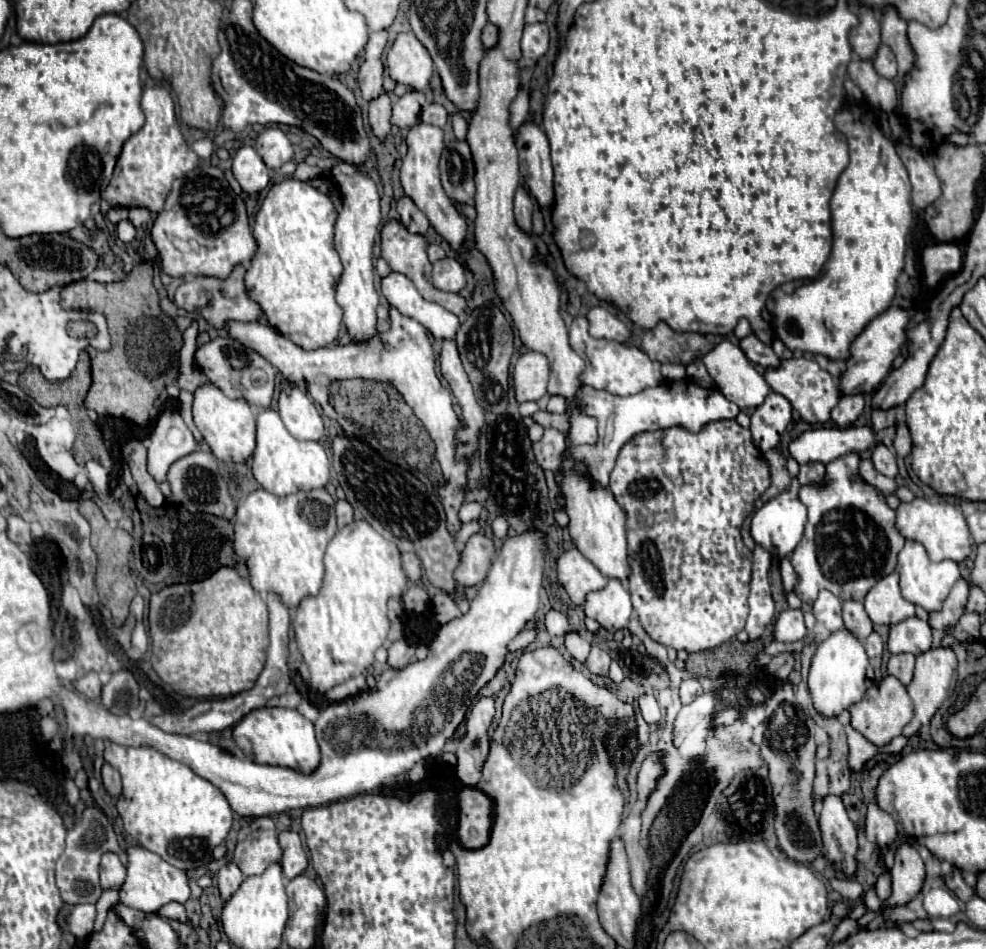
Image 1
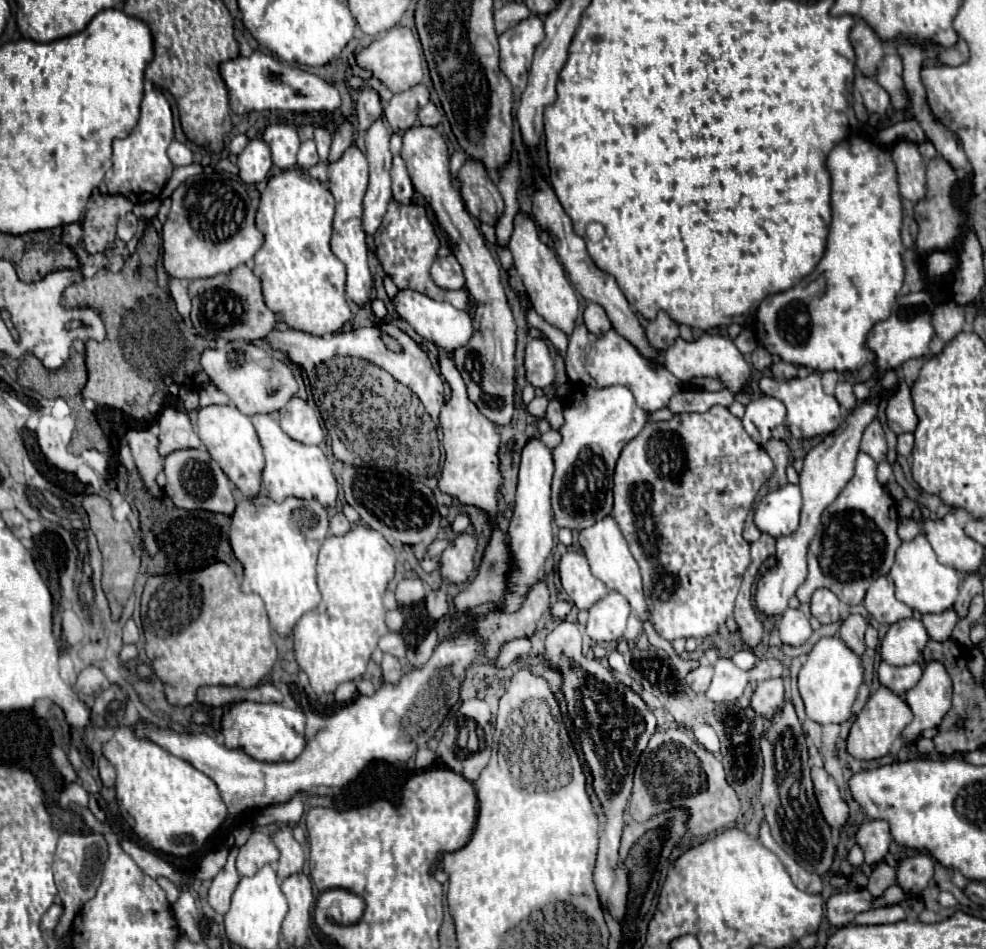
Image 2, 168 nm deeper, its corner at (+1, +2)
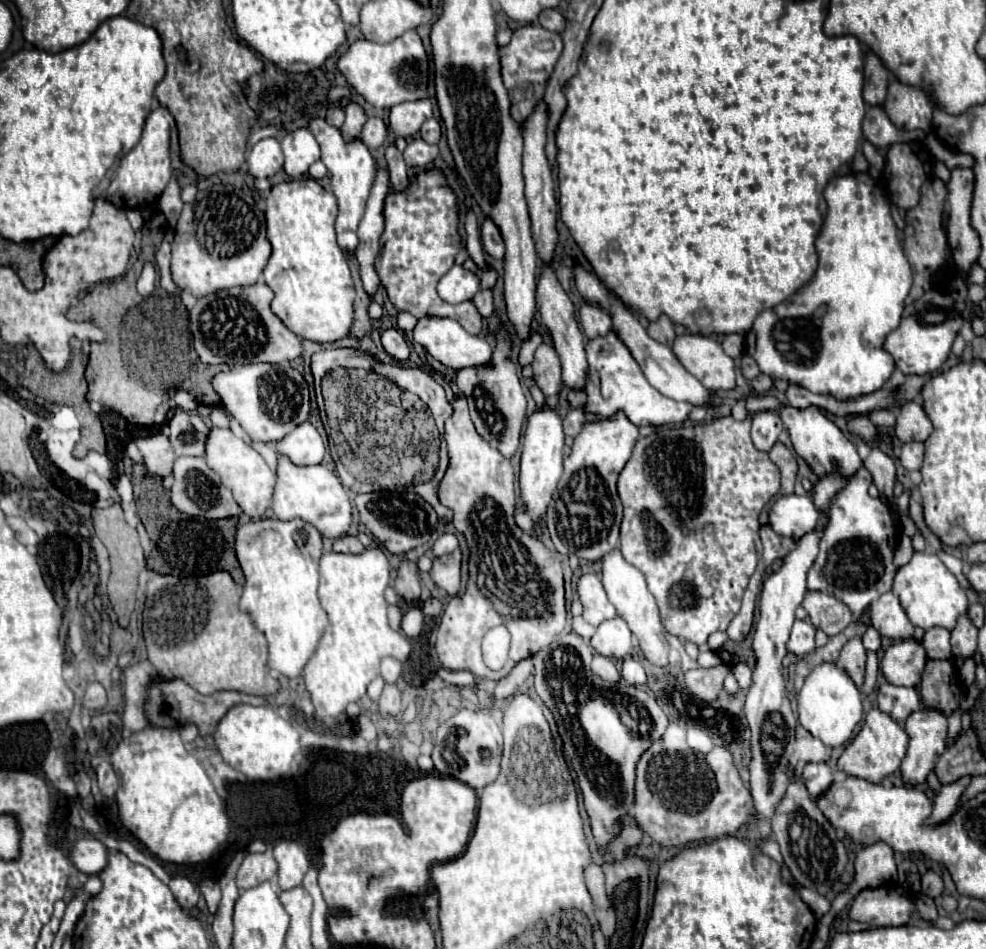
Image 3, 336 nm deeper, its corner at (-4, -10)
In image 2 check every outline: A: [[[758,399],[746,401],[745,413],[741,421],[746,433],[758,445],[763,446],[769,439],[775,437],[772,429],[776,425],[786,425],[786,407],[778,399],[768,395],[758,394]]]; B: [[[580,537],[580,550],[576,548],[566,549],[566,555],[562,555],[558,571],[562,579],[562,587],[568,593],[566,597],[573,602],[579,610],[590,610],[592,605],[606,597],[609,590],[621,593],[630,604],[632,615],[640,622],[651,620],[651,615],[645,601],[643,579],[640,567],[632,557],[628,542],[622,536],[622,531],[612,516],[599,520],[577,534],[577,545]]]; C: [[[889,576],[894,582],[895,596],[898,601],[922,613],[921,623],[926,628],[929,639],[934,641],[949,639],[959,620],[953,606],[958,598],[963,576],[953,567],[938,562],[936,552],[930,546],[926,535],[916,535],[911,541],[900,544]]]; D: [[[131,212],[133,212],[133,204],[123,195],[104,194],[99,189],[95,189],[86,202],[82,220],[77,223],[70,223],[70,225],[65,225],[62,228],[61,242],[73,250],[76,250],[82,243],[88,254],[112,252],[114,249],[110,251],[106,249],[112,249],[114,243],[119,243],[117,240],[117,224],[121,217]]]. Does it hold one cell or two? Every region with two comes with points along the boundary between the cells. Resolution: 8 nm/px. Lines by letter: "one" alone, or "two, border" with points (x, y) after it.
A: one
B: two, border (579, 550), (587, 558), (590, 571), (608, 590)
C: two, border (952, 608), (937, 612), (923, 615)
D: one

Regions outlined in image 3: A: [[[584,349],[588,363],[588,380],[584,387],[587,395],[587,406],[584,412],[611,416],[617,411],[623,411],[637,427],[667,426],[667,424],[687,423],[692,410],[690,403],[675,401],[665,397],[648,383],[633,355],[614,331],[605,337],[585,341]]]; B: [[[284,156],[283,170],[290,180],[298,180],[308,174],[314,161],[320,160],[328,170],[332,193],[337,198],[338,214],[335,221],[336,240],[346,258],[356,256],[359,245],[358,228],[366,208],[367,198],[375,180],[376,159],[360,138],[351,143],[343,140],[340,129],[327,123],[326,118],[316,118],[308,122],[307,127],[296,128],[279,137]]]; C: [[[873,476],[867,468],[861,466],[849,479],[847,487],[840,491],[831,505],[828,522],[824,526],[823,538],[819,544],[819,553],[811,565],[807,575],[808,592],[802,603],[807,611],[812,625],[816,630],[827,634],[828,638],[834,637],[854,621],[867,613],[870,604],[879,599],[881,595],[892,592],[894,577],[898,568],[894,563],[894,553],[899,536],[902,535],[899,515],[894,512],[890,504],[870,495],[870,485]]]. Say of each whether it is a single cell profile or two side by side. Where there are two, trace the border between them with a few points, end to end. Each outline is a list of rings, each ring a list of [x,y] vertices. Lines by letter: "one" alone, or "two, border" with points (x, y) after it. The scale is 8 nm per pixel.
A: one
B: two, border (307, 126), (318, 144), (320, 159)
C: two, border (808, 591), (822, 591), (832, 594), (849, 609), (854, 617)

